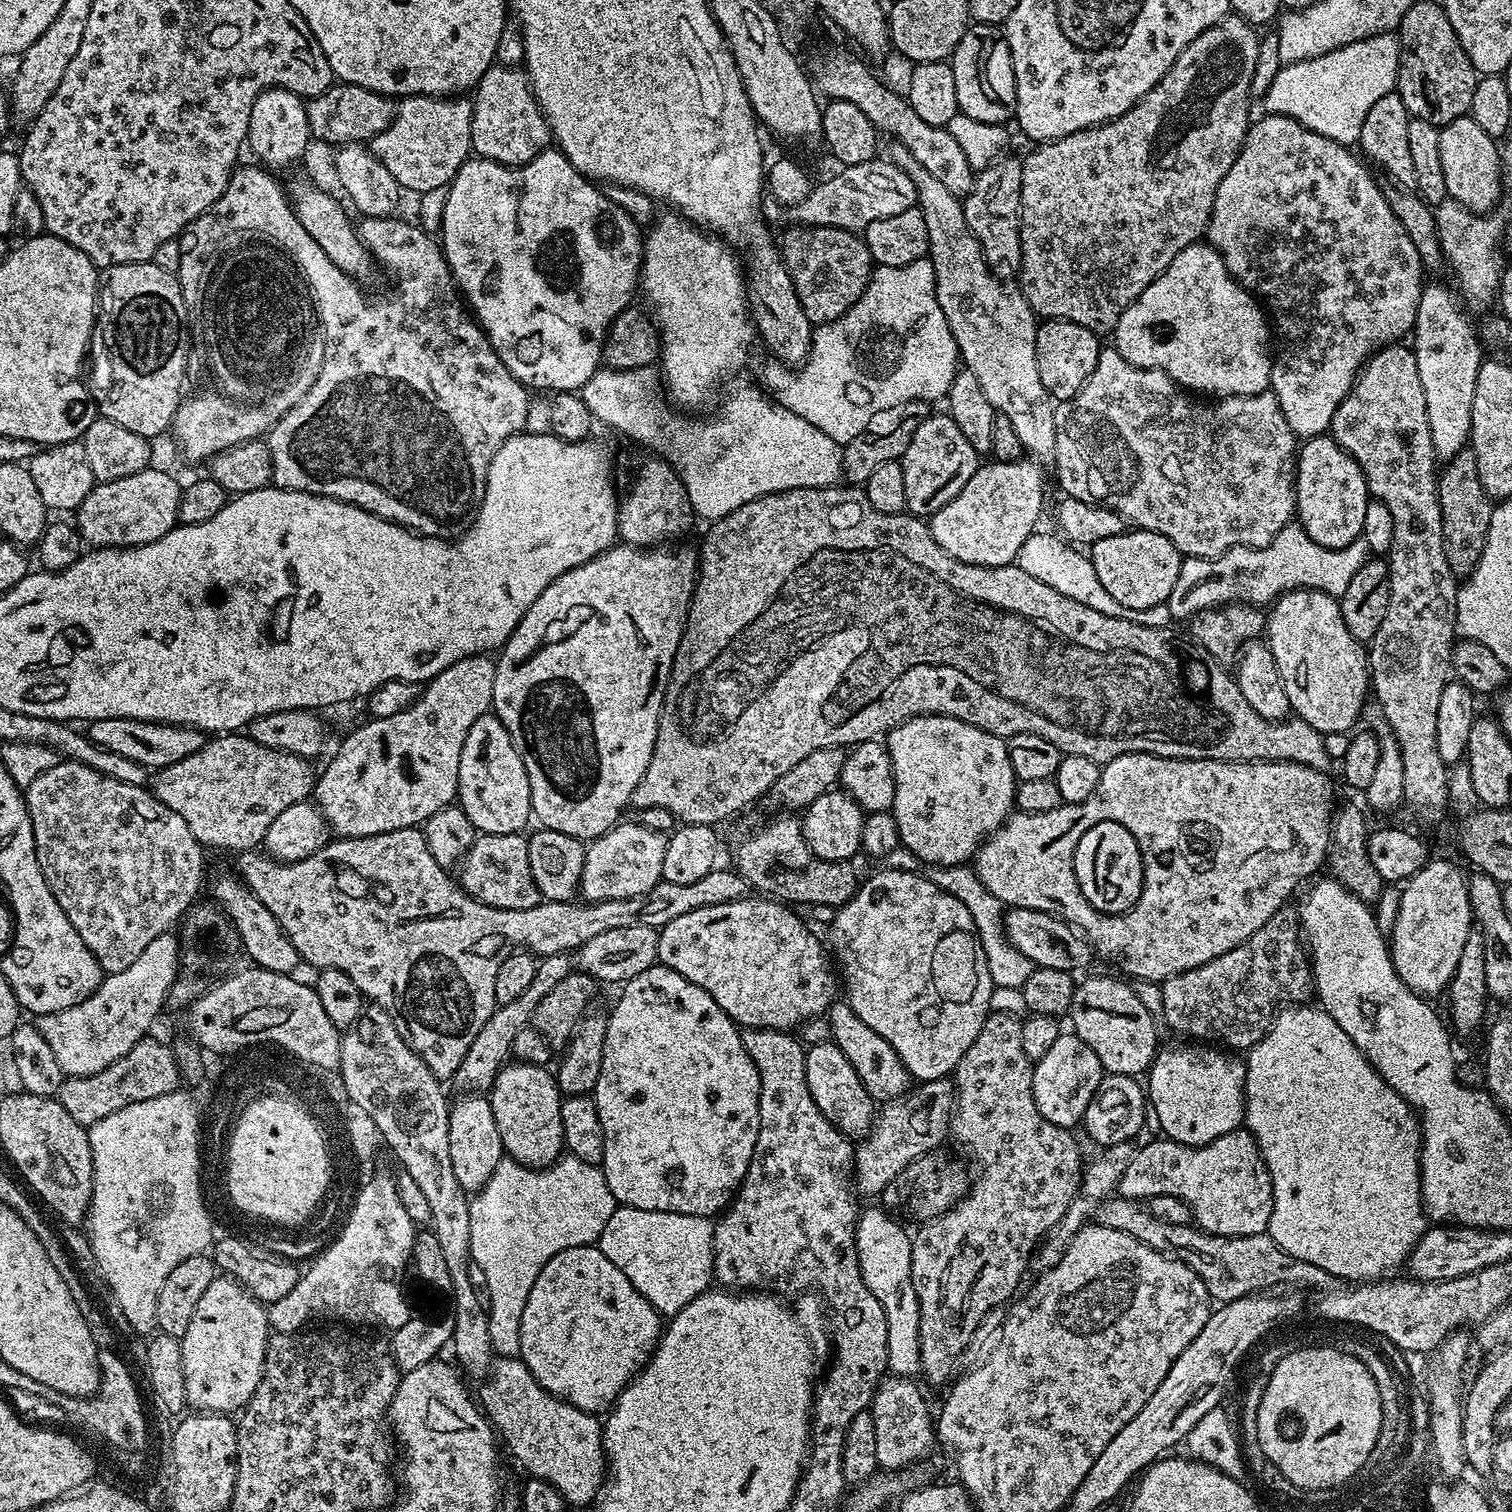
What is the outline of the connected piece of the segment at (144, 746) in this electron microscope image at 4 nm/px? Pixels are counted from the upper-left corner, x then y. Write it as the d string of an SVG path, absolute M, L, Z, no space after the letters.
M106 718L93 720L87 725L86 735L93 744L106 750L114 750L114 754L122 754L122 758L134 758L134 762L142 762L149 770L159 770L202 750L206 742L205 733L196 728L178 726L177 724L155 724L130 718Z

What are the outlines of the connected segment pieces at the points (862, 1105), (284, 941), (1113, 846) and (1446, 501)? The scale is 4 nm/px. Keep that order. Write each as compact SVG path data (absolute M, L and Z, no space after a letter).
M833 1042L811 1046L805 1051L804 1061L806 1062L806 1086L810 1086L810 1094L814 1102L818 1102L820 1113L843 1136L849 1138L867 1136L878 1108L867 1093L866 1086L855 1072L854 1066L850 1064L839 1046Z
M239 875L220 876L212 884L212 896L216 907L221 908L228 915L232 925L236 927L239 943L244 944L244 952L249 956L251 963L257 968L265 968L268 971L295 973L296 967L301 967L302 961L298 950L290 942L290 938L282 930L278 918L258 902L258 898L252 893Z
M1098 822L1082 834L1075 847L1075 880L1084 900L1099 912L1120 915L1137 904L1144 885L1144 859L1137 840L1121 823Z
M1471 450L1458 453L1453 460L1443 465L1438 476L1436 497L1440 499L1440 512L1444 516L1442 538L1446 550L1446 562L1450 562L1450 570L1456 577L1466 578L1482 558L1494 507L1486 490L1482 490L1482 482L1478 482L1478 462L1474 462Z

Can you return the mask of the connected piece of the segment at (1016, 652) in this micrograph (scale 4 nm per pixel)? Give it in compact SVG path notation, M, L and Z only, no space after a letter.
M840 487L799 488L798 490L786 490L785 492L775 492L774 494L766 494L765 496L754 498L754 502L746 502L742 506L738 506L738 510L734 510L730 514L726 514L722 519L715 521L709 527L712 529L705 534L704 541L698 544L696 585L692 591L692 601L688 607L684 633L672 663L670 678L668 679L668 684L664 687L664 701L662 702L662 710L658 718L658 734L654 742L654 754L650 758L650 766L646 766L646 774L642 774L642 782L638 782L638 786L632 795L632 804L637 809L661 808L662 810L670 810L670 814L674 814L680 824L720 826L720 823L727 816L732 816L735 812L742 811L747 804L754 803L763 792L765 795L771 789L772 784L778 782L778 778L782 778L782 774L786 774L786 770L790 770L790 766L798 766L798 762L802 762L802 758L806 758L806 754L814 754L814 750L822 750L823 748L855 746L861 744L864 740L874 740L883 737L891 732L893 728L897 728L902 722L906 722L915 716L953 716L970 726L978 726L990 734L1005 738L1014 734L1038 734L1042 738L1046 738L1046 742L1054 742L1054 746L1058 746L1061 754L1065 756L1085 756L1101 766L1110 763L1111 760L1118 758L1122 754L1149 752L1155 756L1168 756L1172 760L1231 760L1233 762L1289 760L1290 762L1298 762L1299 764L1305 764L1311 768L1319 768L1321 770L1329 767L1330 761L1324 745L1325 733L1314 730L1314 726L1310 726L1306 721L1299 718L1289 718L1287 720L1267 720L1262 718L1262 714L1255 712L1254 706L1250 706L1250 702L1246 702L1246 698L1242 698L1242 690L1236 684L1235 675L1229 669L1227 672L1224 669L1227 667L1221 661L1215 660L1202 645L1188 638L1183 640L1180 636L1172 636L1173 629L1171 627L1151 628L1150 626L1138 626L1138 622L1126 622L1122 618L1110 618L1106 614L1098 614L1098 610L1090 610L1090 606L1082 606L1082 602L1074 602L1074 598L1066 598L1066 594L1058 594L1058 590L1046 586L1046 582L1038 582L1038 578L1026 574L1026 570L1022 570L1015 562L1003 564L1002 566L978 566L977 564L958 562L958 558L954 558L946 550L942 550L942 546L938 546L938 542L934 542L931 527L921 517L905 514L904 512L882 514L882 510L874 510L874 506L870 506L866 494L859 487Z

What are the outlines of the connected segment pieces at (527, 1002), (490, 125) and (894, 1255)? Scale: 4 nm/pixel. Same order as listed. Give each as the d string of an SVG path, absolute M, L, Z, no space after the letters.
M559 952L537 959L534 979L530 981L530 986L526 986L526 990L522 990L522 994L518 994L514 1002L506 1002L497 1006L490 1014L490 1018L486 1018L486 1026L482 1026L474 1042L470 1042L462 1058L462 1066L458 1066L454 1077L454 1084L461 1088L459 1090L461 1093L480 1094L491 1089L500 1069L512 1056L514 1038L523 1027L531 1025L534 1010L538 1010L538 1002L542 1002L542 998L546 998L546 994L550 994L550 990L554 990L554 986L558 986L558 982L562 982L562 978L569 976L572 971L574 971L574 960L569 953Z
M493 63L482 74L474 89L472 102L472 152L481 160L493 160L508 168L530 162L550 144L548 123L532 93L527 71Z
M883 1207L868 1208L865 1212L863 1209L856 1222L856 1253L862 1278L870 1294L882 1302L882 1310L886 1314L888 1372L912 1378L920 1372L920 1307L910 1274L912 1236L904 1233L902 1225L899 1219L893 1218Z

